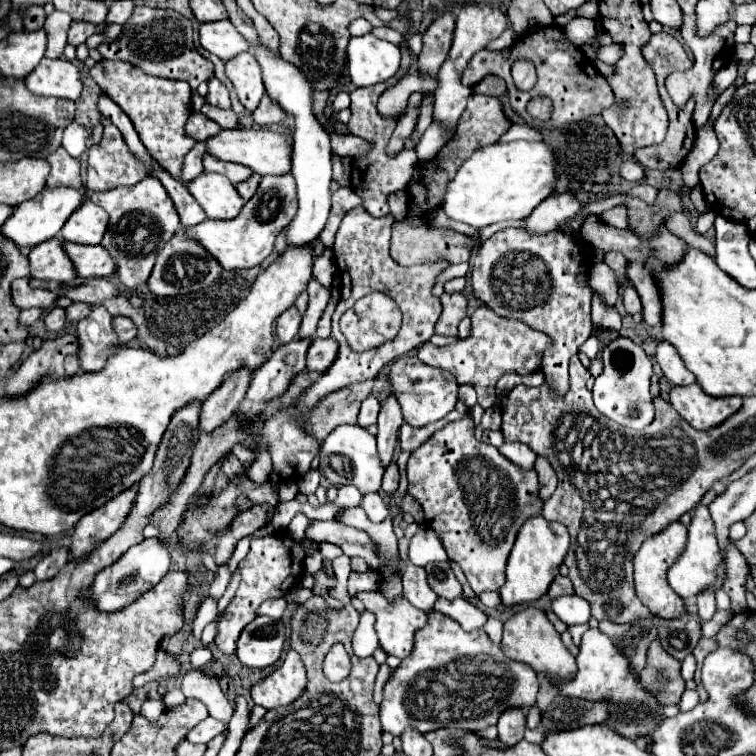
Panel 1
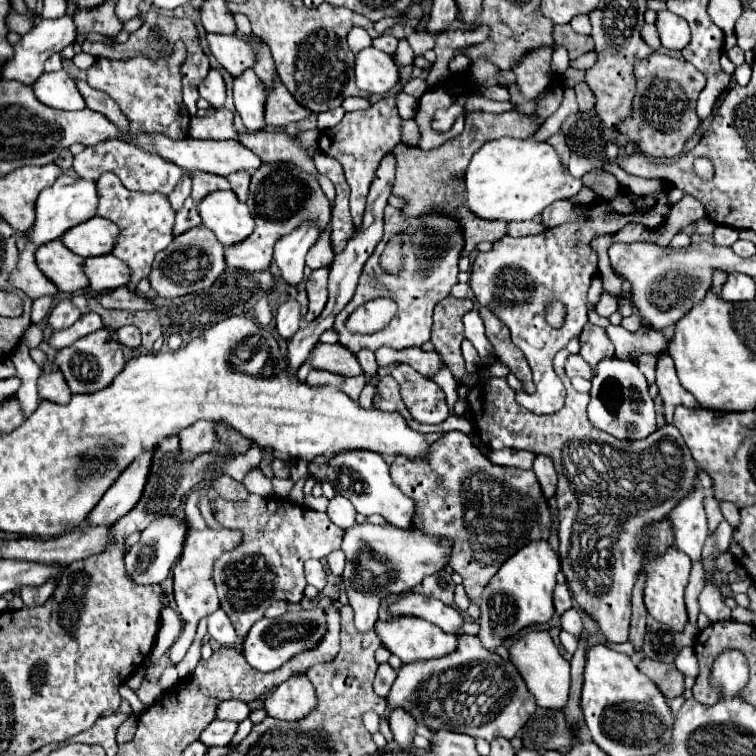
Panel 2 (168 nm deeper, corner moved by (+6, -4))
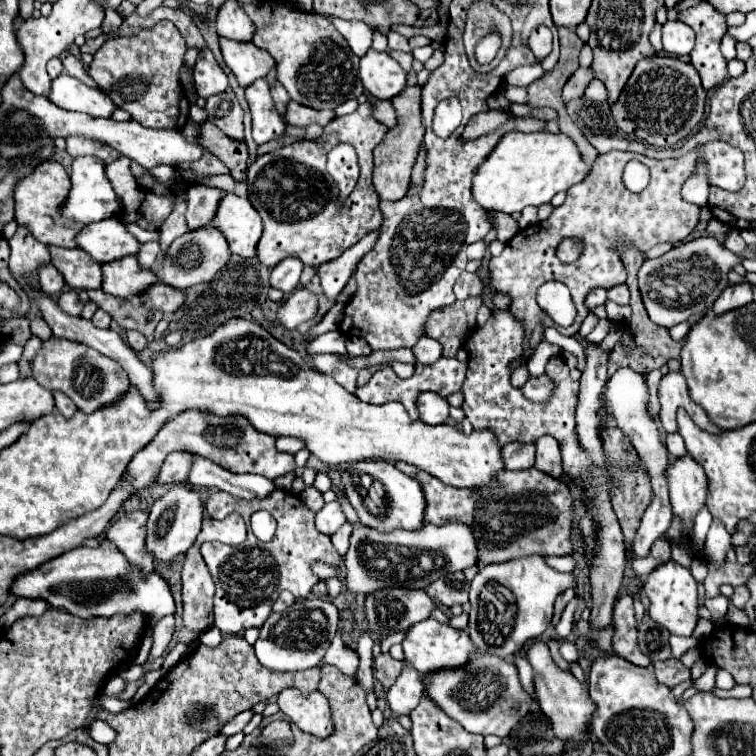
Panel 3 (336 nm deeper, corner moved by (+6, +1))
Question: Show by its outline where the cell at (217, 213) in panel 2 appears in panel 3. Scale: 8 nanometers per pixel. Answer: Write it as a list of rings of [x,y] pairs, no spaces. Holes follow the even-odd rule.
[[[225,193],[219,201],[213,225],[225,235],[231,253],[255,257],[255,245],[261,237],[261,217],[247,197]]]

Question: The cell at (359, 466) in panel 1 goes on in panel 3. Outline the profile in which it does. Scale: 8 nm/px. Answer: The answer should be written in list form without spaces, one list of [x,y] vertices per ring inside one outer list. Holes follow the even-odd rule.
[[[367,459],[367,461],[357,461],[353,465],[349,465],[343,473],[341,473],[341,483],[345,485],[347,497],[351,501],[351,505],[355,507],[355,511],[359,513],[359,519],[363,525],[373,527],[377,531],[393,531],[393,529],[419,529],[423,525],[423,511],[425,511],[425,495],[421,491],[421,485],[417,481],[413,481],[409,475],[401,473],[393,463],[381,461],[381,459]],[[365,473],[377,481],[383,483],[385,487],[385,513],[383,515],[373,515],[367,511],[365,507],[365,499],[359,493],[359,475]]]

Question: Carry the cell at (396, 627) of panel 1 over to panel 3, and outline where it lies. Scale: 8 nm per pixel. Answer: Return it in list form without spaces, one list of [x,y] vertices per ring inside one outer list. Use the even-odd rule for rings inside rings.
[[[425,619],[417,625],[411,625],[401,645],[405,651],[405,661],[409,661],[409,665],[413,665],[423,675],[437,669],[445,669],[445,667],[449,669],[463,667],[469,661],[469,653],[475,651],[475,645],[471,643],[467,631],[453,629],[451,625],[443,625],[435,619]]]

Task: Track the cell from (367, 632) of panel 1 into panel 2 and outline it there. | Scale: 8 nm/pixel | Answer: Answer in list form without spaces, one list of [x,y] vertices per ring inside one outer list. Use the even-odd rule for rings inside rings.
[[[355,524],[345,530],[343,552],[345,552],[345,570],[343,584],[349,606],[355,612],[355,626],[361,632],[367,632],[375,626],[379,616],[379,602],[389,594],[405,594],[417,588],[425,576],[441,572],[449,564],[449,554],[453,550],[451,538],[437,538],[425,534],[417,528],[399,530],[389,524]]]

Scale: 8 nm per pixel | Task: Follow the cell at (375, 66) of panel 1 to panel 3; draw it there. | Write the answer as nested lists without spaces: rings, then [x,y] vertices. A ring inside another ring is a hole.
[[[369,49],[361,57],[359,77],[363,87],[377,99],[393,99],[407,83],[407,73],[401,69],[401,65],[389,53],[375,49]]]

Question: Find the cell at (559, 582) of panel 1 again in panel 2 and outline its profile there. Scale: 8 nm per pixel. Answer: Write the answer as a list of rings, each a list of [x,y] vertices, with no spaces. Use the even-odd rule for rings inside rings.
[[[557,584],[555,588],[555,594],[553,594],[553,602],[555,602],[555,612],[561,616],[563,612],[567,612],[571,606],[573,606],[573,600],[571,600],[571,592],[565,584]]]

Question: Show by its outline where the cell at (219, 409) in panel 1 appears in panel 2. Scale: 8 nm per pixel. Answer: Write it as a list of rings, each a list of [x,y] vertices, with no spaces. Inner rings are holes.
[[[195,422],[179,432],[179,452],[185,462],[191,462],[199,454],[211,452],[215,448],[217,438],[213,438],[213,426],[215,422]]]

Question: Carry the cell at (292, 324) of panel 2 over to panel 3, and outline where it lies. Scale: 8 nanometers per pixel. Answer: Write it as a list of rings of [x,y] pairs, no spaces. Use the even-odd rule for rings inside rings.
[[[305,287],[295,289],[277,309],[277,319],[285,329],[295,329],[299,323],[311,319],[317,311],[317,297]]]

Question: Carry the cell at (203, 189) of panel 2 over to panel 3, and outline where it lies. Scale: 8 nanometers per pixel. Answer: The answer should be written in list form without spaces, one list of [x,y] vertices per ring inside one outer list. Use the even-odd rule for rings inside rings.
[[[191,185],[189,187],[189,199],[187,199],[187,225],[189,229],[207,227],[213,221],[213,215],[217,211],[217,201],[223,197],[223,191],[217,187],[207,185]]]

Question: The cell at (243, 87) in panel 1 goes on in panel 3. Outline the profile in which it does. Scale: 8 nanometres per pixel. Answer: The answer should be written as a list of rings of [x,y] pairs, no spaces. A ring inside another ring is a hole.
[[[265,79],[253,81],[253,85],[245,87],[245,99],[253,115],[253,139],[257,145],[277,139],[285,133],[285,123],[281,121],[281,115],[275,109]]]

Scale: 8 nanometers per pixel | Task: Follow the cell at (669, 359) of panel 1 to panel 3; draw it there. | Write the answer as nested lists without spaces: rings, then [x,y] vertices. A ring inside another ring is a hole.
[[[669,371],[667,375],[663,375],[661,383],[659,383],[659,401],[661,401],[661,425],[667,433],[675,433],[677,431],[677,421],[675,421],[675,413],[679,407],[683,407],[689,417],[705,431],[709,433],[721,433],[721,429],[717,425],[713,425],[705,413],[705,409],[701,409],[687,391],[687,383],[685,377],[679,371]]]

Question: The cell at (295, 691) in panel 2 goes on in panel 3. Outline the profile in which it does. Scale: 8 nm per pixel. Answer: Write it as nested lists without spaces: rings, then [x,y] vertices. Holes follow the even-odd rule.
[[[283,689],[277,697],[277,705],[305,733],[315,737],[331,735],[333,721],[329,703],[319,691],[303,695],[299,689]]]

